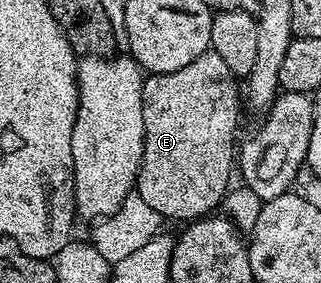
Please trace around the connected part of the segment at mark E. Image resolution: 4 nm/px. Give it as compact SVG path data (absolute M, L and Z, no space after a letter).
M209 50L206 54L196 57L192 65L184 65L184 69L176 69L176 73L164 73L163 75L150 75L142 85L142 108L144 109L144 153L138 170L138 181L136 193L144 197L151 209L162 215L163 220L182 219L181 221L193 221L206 216L215 210L214 207L223 202L226 198L230 183L230 170L233 172L236 167L236 139L234 134L238 131L238 101L240 105L240 87L237 87L236 76L224 65L224 60L214 51Z

